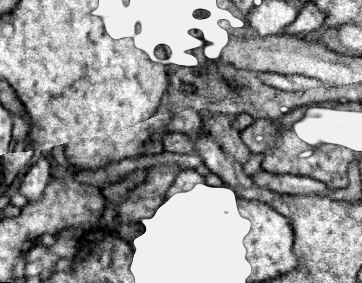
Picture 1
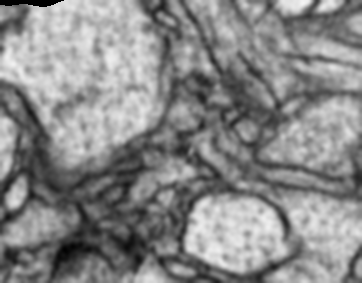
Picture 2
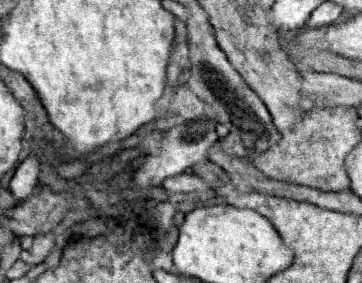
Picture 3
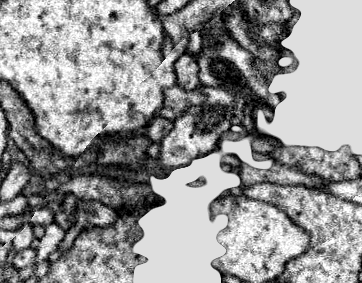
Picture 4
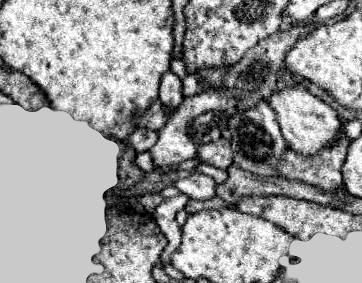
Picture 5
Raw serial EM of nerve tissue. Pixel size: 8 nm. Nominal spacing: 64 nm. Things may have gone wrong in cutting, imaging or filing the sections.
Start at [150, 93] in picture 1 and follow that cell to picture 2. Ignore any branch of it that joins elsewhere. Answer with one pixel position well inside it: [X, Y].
[87, 57]

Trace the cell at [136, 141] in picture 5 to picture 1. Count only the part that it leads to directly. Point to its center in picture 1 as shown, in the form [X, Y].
[178, 143]

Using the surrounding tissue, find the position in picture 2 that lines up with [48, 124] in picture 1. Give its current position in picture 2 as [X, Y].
[55, 133]

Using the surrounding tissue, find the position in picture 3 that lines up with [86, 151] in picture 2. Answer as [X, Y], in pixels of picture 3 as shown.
[93, 138]

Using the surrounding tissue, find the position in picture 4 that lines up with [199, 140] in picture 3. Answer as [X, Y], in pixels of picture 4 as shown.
[212, 129]

